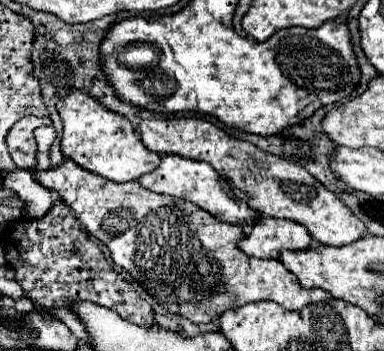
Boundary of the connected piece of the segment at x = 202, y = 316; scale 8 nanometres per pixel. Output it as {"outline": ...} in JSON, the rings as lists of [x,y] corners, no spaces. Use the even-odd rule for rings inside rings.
{"outline":[[[64,160],[60,166],[50,168],[50,170],[38,170],[32,174],[38,184],[48,188],[50,192],[56,192],[74,212],[74,216],[84,224],[84,228],[104,242],[112,254],[114,264],[120,268],[128,270],[132,278],[170,314],[178,314],[182,318],[188,318],[194,324],[206,324],[216,318],[220,318],[222,312],[230,308],[240,308],[248,302],[262,302],[262,300],[272,300],[278,302],[286,310],[300,310],[308,304],[332,300],[332,296],[320,288],[302,288],[300,282],[296,282],[296,276],[286,270],[286,266],[280,260],[258,260],[248,254],[244,254],[238,248],[238,242],[244,238],[244,232],[240,226],[226,224],[210,216],[206,210],[200,206],[156,194],[152,190],[146,190],[140,186],[140,182],[122,182],[116,184],[112,180],[100,178],[98,174],[92,174],[90,170],[84,170],[72,160]]]}

